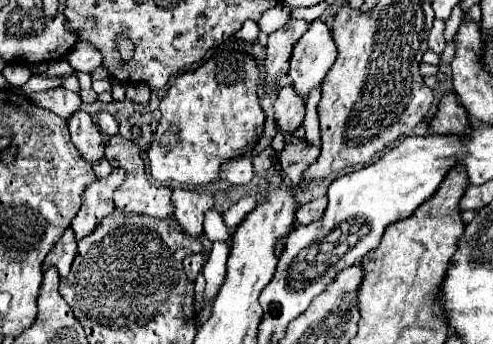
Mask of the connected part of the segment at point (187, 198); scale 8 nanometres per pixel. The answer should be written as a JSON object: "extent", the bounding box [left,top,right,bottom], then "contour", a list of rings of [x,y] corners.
{"extent":[171,189,215,237],"contour":[[[173,189],[171,201],[175,205],[175,219],[181,223],[185,233],[193,237],[203,233],[203,213],[215,205],[215,197],[199,191]]]}

